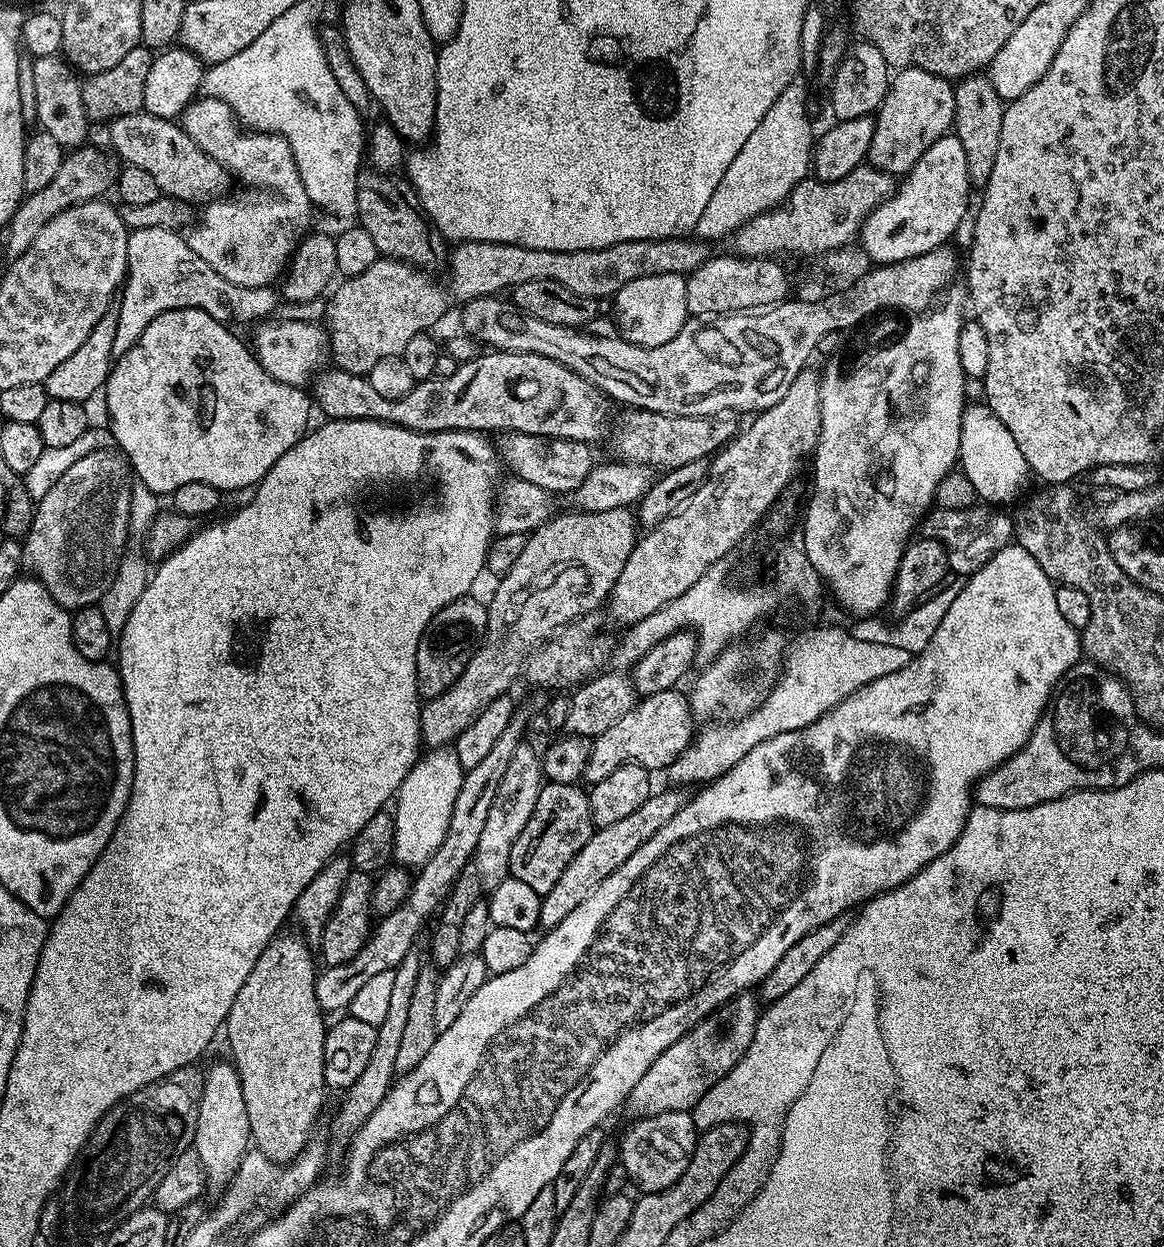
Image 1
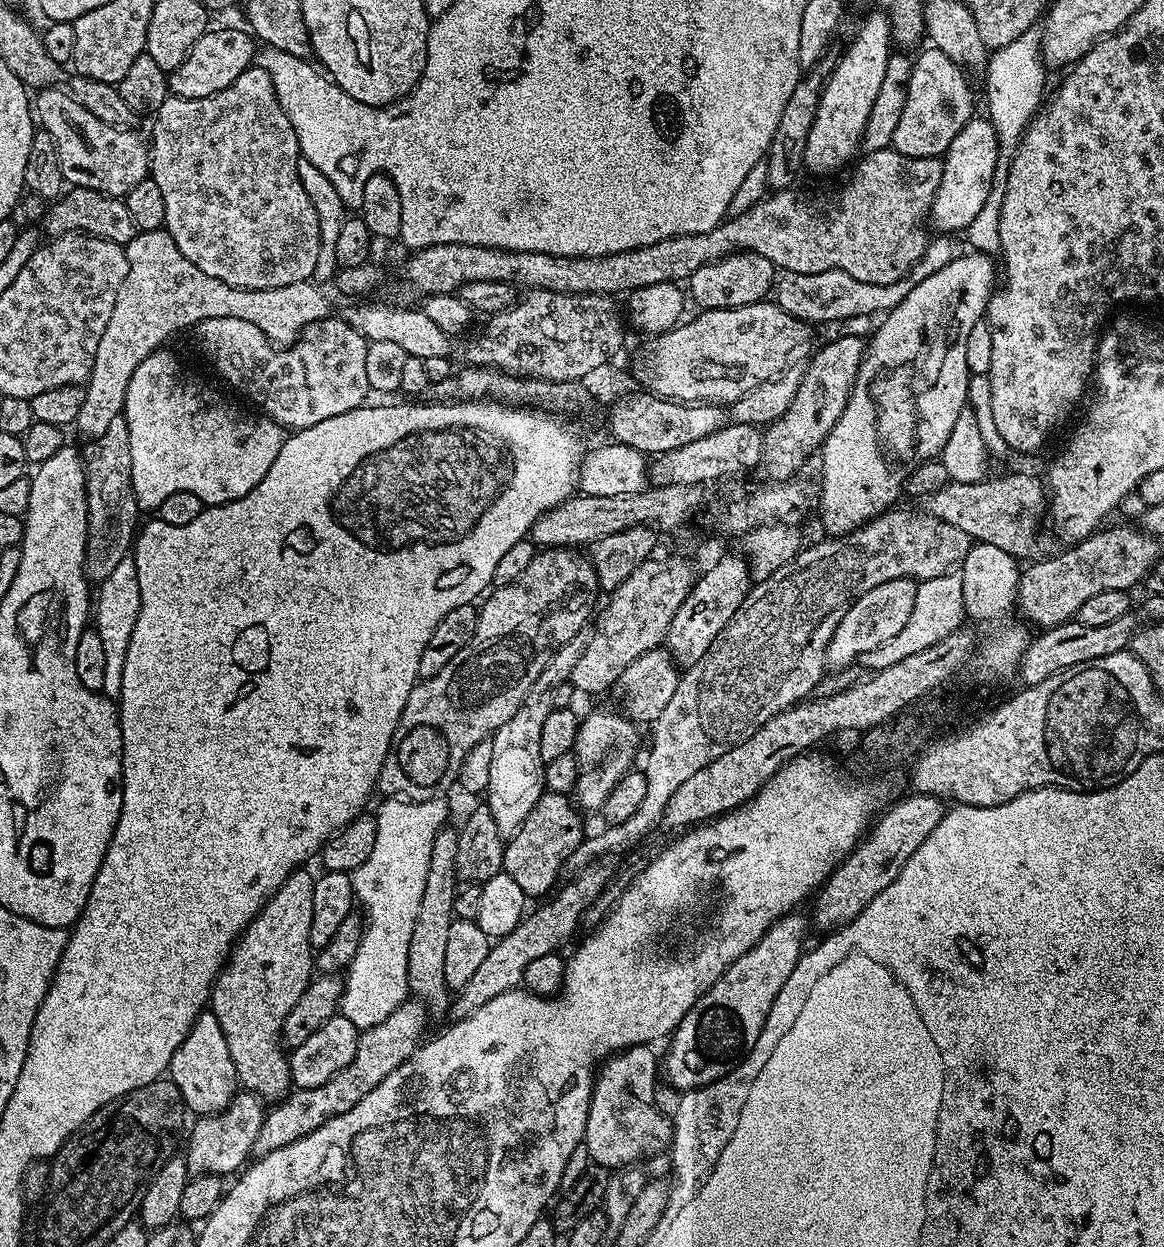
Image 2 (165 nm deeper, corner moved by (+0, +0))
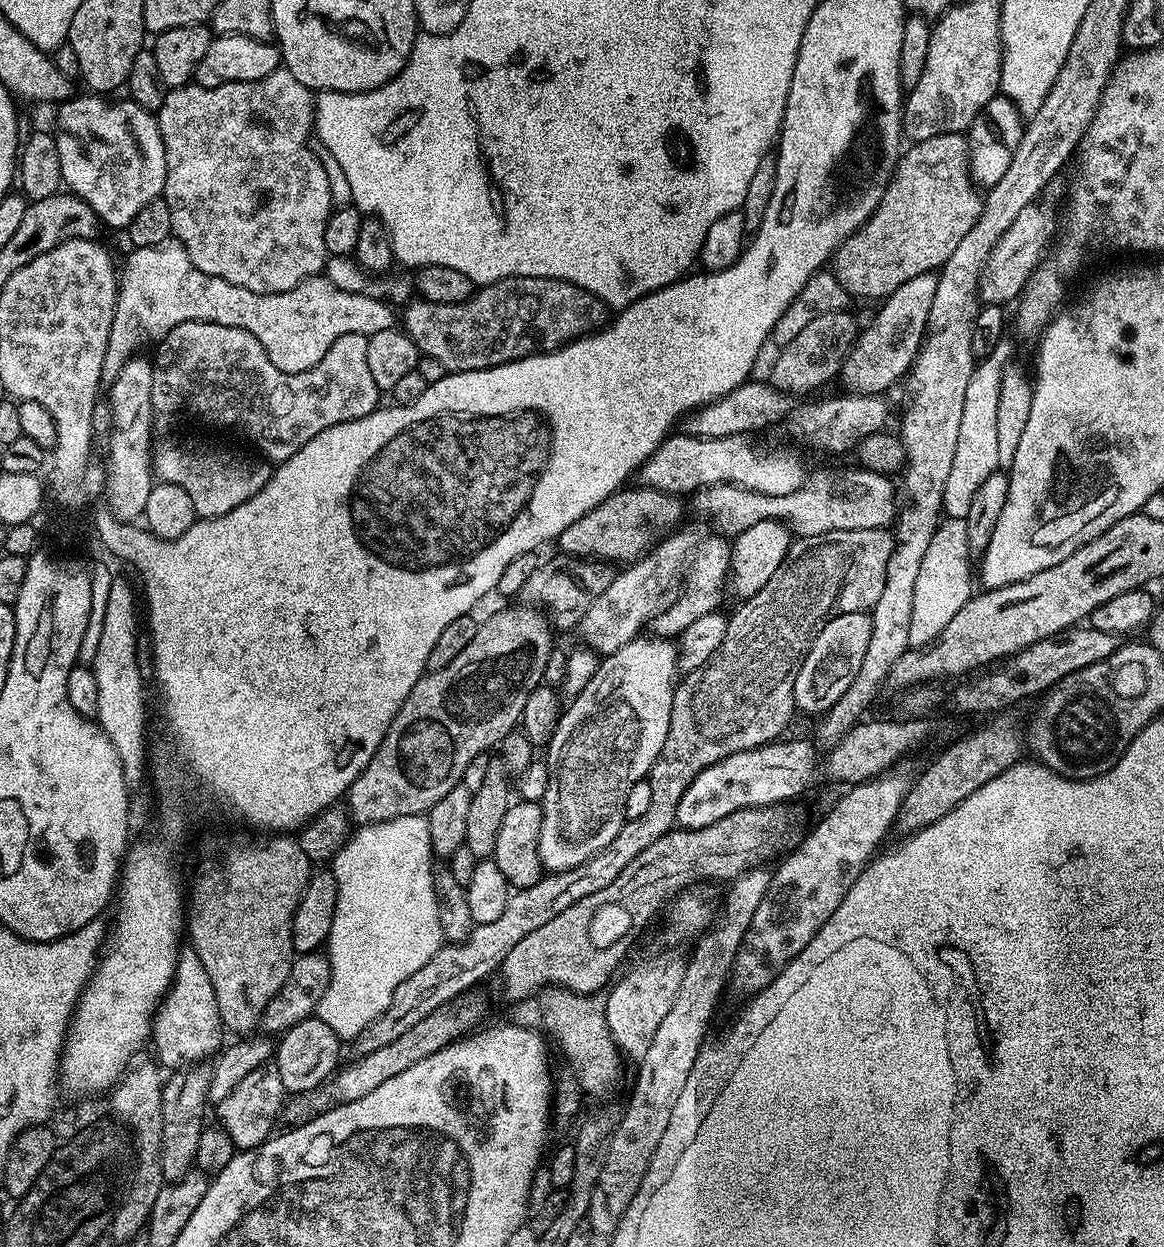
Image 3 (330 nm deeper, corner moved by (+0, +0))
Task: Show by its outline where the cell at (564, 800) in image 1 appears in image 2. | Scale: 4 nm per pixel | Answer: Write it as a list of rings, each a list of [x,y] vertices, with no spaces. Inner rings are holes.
[[[545,790],[538,802],[534,802],[534,810],[526,814],[526,822],[522,822],[518,834],[505,843],[503,872],[510,874],[510,878],[522,886],[525,897],[544,898],[557,887],[556,879],[562,876],[565,862],[586,839],[580,819],[581,813],[565,793]]]

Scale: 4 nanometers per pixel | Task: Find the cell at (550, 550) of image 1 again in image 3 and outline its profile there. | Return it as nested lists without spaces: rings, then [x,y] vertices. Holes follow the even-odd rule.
[[[520,606],[520,609],[504,608],[501,612],[496,612],[489,618],[485,624],[481,623],[476,629],[474,638],[470,641],[470,646],[466,646],[466,650],[462,650],[462,654],[458,654],[458,658],[454,658],[454,662],[450,662],[450,666],[446,666],[437,672],[428,672],[421,676],[420,681],[412,687],[410,694],[402,702],[402,706],[398,710],[398,714],[390,722],[388,729],[384,731],[382,742],[378,746],[378,750],[374,754],[374,758],[370,758],[370,762],[358,774],[358,778],[354,778],[354,782],[349,786],[346,793],[346,811],[357,825],[377,824],[378,822],[390,822],[394,818],[402,818],[403,816],[419,816],[422,809],[416,804],[424,804],[425,809],[430,809],[440,798],[444,798],[456,784],[461,783],[464,779],[464,771],[466,766],[470,766],[470,762],[474,762],[474,758],[478,758],[478,754],[492,750],[496,743],[507,741],[513,735],[514,729],[519,725],[520,715],[526,706],[526,698],[530,698],[530,694],[535,688],[541,687],[544,671],[548,668],[548,659],[552,656],[552,636],[548,633],[550,629],[549,623],[543,620],[541,613],[532,606]]]

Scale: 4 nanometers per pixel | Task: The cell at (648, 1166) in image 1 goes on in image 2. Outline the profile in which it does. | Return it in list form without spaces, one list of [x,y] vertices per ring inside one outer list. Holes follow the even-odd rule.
[[[605,1060],[599,1065],[596,1079],[592,1082],[583,1142],[588,1148],[591,1163],[600,1164],[609,1170],[619,1170],[635,1165],[643,1156],[656,1156],[659,1152],[667,1153],[671,1149],[672,1121],[667,1115],[664,1117],[656,1105],[656,1076],[658,1080],[658,1064],[612,1064]]]

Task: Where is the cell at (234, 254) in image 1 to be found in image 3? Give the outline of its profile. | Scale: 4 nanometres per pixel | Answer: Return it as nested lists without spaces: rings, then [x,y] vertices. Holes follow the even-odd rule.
[[[281,66],[276,69],[274,74],[270,74],[261,80],[254,82],[230,82],[222,86],[214,86],[207,88],[198,83],[190,83],[183,88],[174,88],[164,93],[164,104],[158,113],[158,121],[160,125],[160,133],[162,134],[162,142],[166,150],[166,186],[164,187],[164,195],[162,199],[166,202],[166,206],[170,206],[170,222],[172,223],[172,235],[179,240],[183,248],[190,254],[190,262],[194,262],[194,266],[198,266],[198,270],[202,270],[202,274],[210,274],[214,278],[222,278],[226,282],[230,282],[234,286],[242,286],[246,290],[250,290],[254,294],[278,294],[286,290],[294,290],[294,286],[298,286],[303,280],[313,276],[321,275],[325,271],[328,263],[329,254],[326,250],[326,222],[334,211],[334,205],[330,192],[330,179],[327,177],[323,162],[317,156],[317,149],[308,145],[308,139],[313,139],[314,125],[317,119],[316,96],[313,89],[302,86],[302,82],[298,82],[298,78],[294,78],[294,74],[290,74],[288,69]]]

